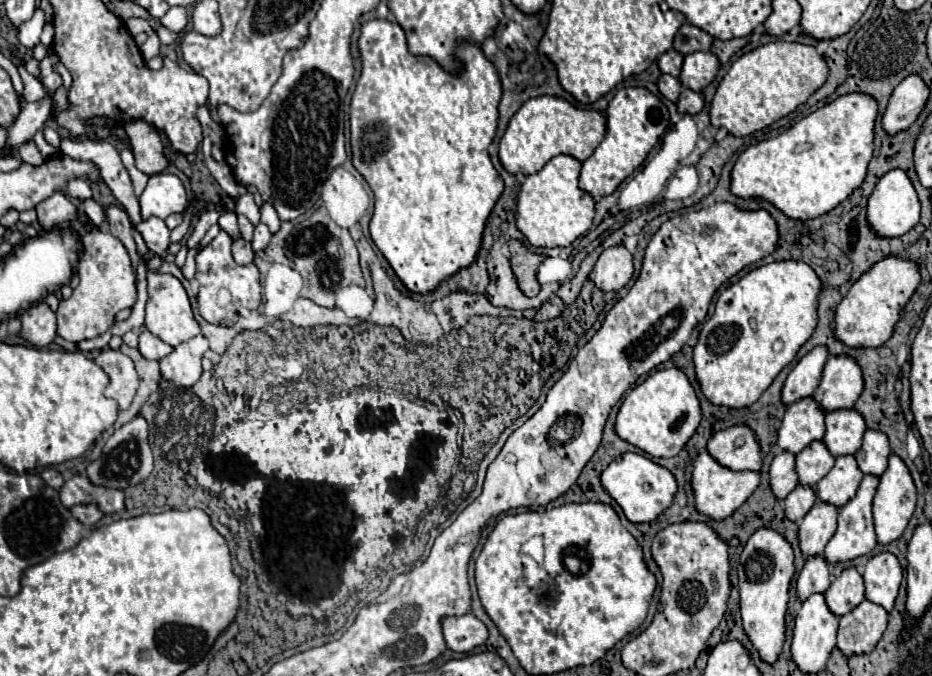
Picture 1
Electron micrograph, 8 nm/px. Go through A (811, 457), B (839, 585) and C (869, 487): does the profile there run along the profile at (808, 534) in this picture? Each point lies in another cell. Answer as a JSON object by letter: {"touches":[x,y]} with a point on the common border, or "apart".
{"A":"apart","B":"apart","C":{"touches":[833,533]}}

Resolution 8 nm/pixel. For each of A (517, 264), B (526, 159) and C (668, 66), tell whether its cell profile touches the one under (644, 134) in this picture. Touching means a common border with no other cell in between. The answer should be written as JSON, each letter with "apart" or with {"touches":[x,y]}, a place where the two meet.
{"A":"apart","B":{"touches":[601,141]},"C":"apart"}

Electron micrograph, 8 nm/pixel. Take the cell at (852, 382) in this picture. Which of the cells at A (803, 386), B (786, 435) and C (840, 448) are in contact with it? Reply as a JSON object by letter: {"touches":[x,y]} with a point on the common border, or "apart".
{"A":{"touches":[821,376]},"B":{"touches":[817,404]},"C":{"touches":[838,410]}}

